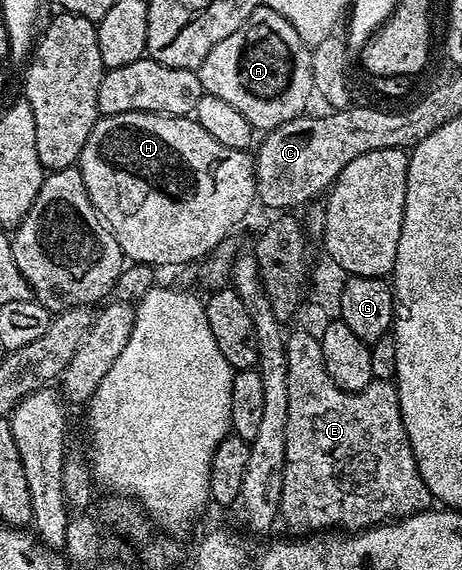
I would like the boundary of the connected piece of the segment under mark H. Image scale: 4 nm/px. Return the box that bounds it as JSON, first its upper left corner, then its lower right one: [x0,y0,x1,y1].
[77,111,257,269]

